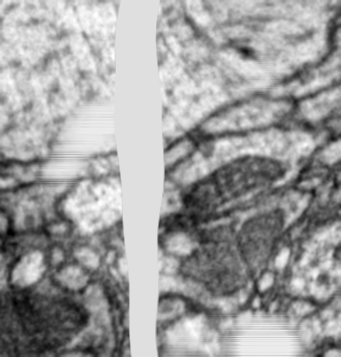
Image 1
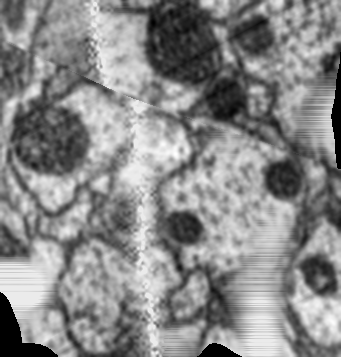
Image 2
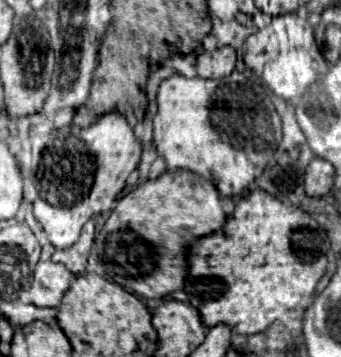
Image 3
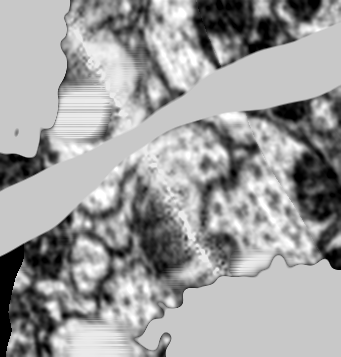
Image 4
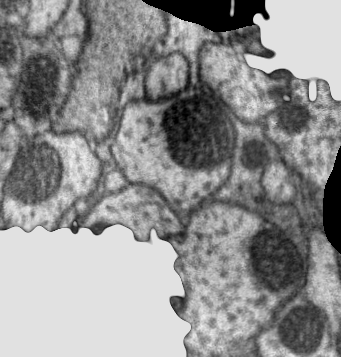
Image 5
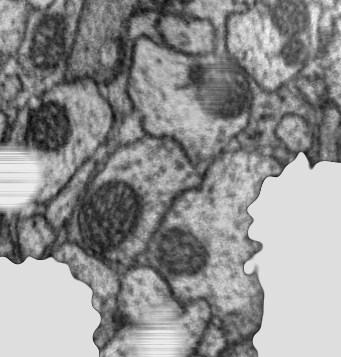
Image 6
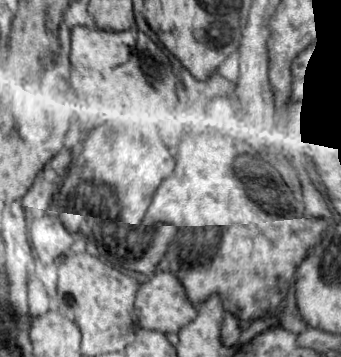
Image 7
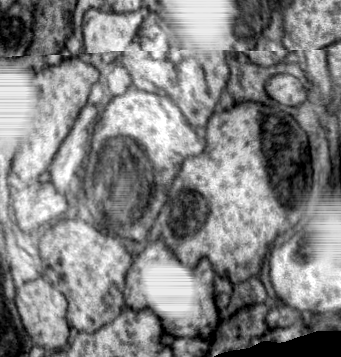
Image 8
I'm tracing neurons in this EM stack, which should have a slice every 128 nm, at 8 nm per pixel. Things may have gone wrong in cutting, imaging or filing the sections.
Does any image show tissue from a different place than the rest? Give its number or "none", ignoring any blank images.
1

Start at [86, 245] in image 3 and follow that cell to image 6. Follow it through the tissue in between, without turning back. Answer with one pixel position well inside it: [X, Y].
[60, 210]

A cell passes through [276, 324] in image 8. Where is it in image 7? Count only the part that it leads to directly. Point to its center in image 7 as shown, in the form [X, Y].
[321, 342]

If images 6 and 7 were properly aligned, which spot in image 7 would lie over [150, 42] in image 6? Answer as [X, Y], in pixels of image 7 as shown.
[86, 32]

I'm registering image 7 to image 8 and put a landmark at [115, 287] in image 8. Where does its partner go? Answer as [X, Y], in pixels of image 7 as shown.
[124, 309]

